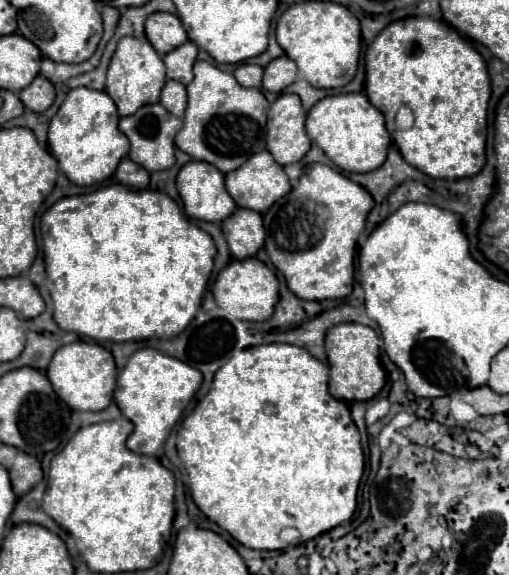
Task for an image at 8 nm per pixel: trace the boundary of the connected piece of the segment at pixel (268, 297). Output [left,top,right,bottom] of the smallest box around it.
[210,257,279,321]

